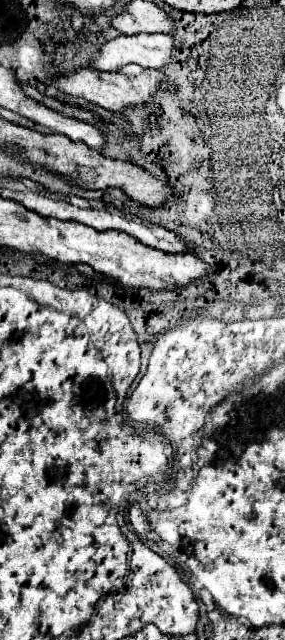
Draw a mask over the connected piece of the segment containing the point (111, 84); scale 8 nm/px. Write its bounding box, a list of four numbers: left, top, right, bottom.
[56,64,164,112]

